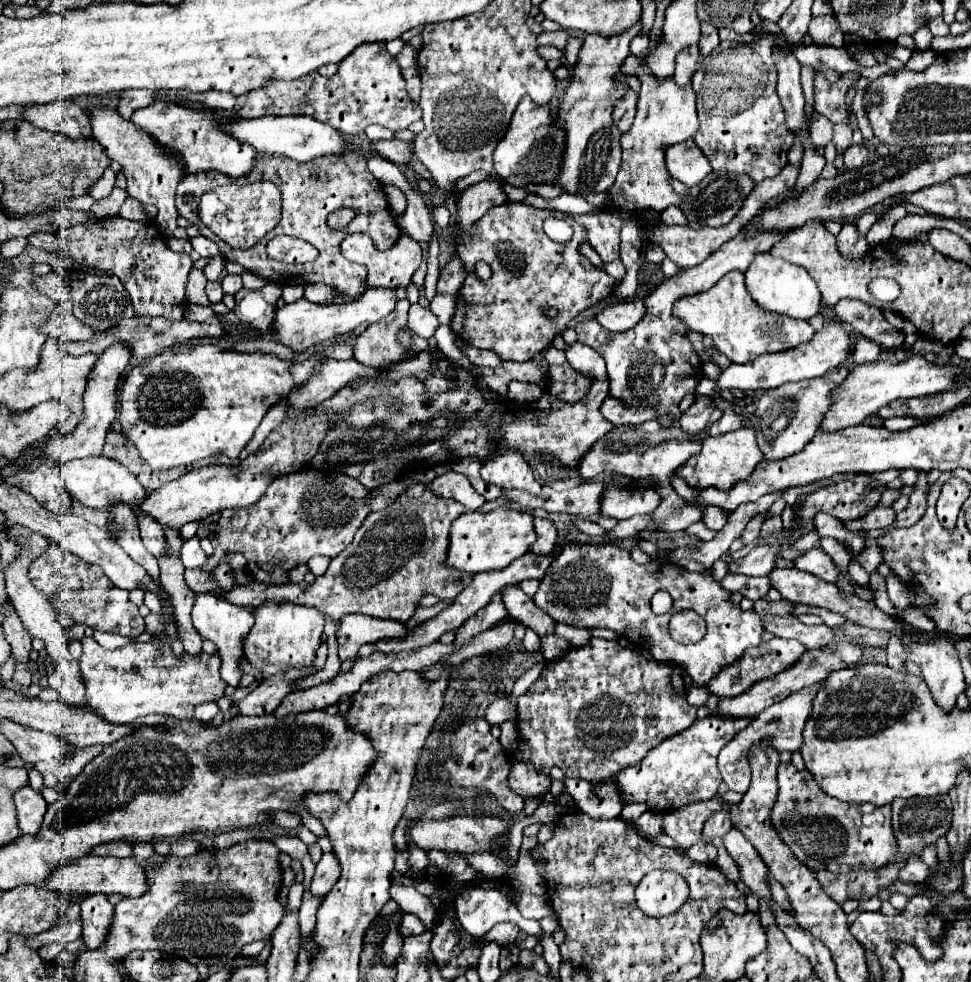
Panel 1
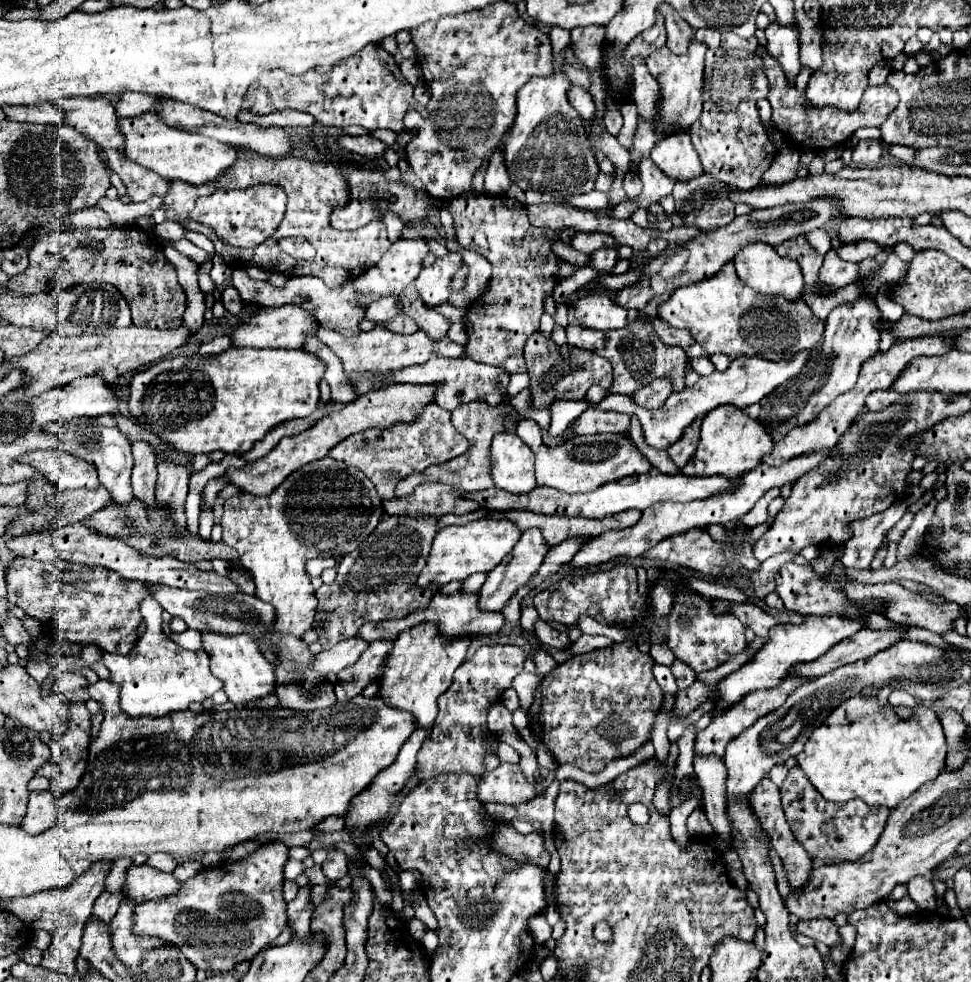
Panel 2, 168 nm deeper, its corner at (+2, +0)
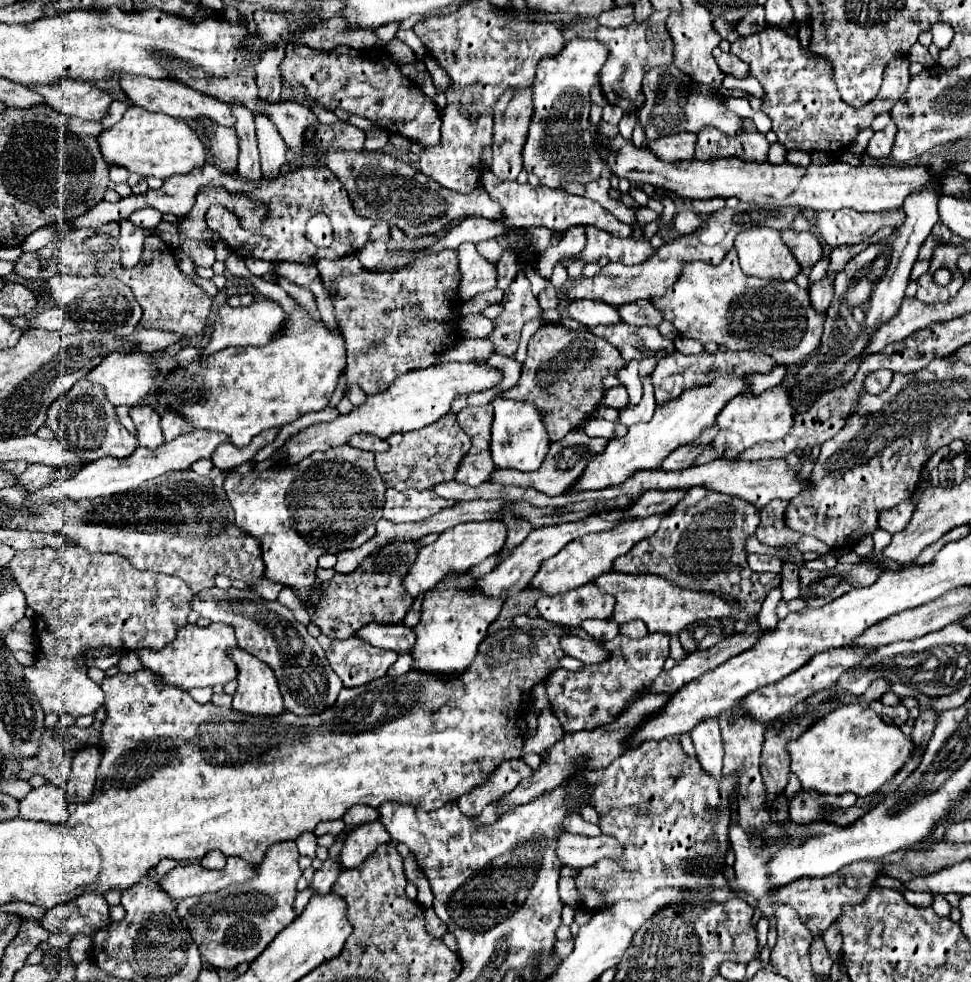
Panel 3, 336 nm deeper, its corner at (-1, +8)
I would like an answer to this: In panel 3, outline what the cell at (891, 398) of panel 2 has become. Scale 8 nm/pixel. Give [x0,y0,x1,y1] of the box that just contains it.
[865,369,893,395]

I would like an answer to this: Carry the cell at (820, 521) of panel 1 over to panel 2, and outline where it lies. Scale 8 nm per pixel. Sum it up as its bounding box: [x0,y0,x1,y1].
[840,501,908,569]

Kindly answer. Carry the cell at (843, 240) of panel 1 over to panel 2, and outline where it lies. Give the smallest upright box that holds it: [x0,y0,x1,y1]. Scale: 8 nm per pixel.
[820,251,856,287]

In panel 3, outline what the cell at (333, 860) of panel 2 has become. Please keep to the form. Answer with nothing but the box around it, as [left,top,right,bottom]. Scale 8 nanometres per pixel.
[339,821,391,869]

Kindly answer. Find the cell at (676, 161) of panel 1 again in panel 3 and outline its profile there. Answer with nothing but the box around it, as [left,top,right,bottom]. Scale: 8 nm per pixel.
[649,133,695,161]

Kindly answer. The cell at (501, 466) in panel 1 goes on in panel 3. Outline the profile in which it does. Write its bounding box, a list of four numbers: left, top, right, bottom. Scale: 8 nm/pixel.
[491,399,549,471]

